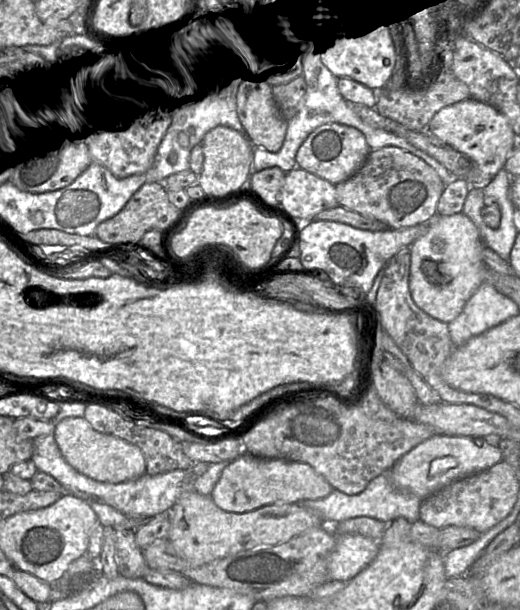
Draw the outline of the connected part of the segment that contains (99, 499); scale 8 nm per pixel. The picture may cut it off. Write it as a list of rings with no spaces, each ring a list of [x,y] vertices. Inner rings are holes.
[[[53,434],[38,436],[33,439],[33,454],[31,459],[38,471],[54,477],[70,494],[83,500],[91,501],[91,507],[103,527],[137,528],[148,518],[168,511],[183,491],[187,481],[192,479],[192,471],[174,470],[157,475],[143,474],[142,476],[121,482],[106,483],[91,479],[69,465],[61,454]]]

